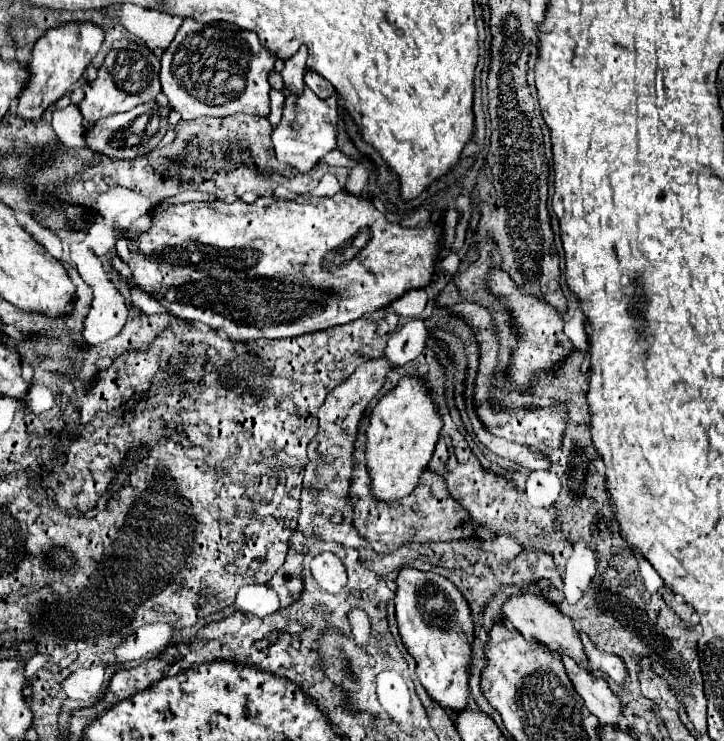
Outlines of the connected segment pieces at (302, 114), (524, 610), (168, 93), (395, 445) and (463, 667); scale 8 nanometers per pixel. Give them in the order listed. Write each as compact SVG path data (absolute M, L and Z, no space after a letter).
M308 86L302 96L290 94L284 102L282 122L272 132L274 152L280 162L290 164L298 172L310 172L316 162L336 148L336 122L338 122L338 96L320 100Z
M530 592L512 596L504 604L502 612L504 612L504 620L510 622L526 640L536 640L538 644L542 644L550 652L556 652L560 656L570 656L576 662L586 660L580 636L578 636L578 632L574 628L574 622L570 618L566 618L564 614L560 614L560 610L556 610L556 606L546 602L542 596L536 596L536 594L530 594Z
M186 18L172 40L170 48L162 54L162 68L160 68L160 82L162 94L168 98L172 110L176 110L182 120L194 120L200 116L230 116L230 114L256 114L268 116L268 74L274 70L274 56L264 50L258 42L258 36L248 30L240 30L228 22L196 22Z
M404 376L400 384L374 406L366 430L366 468L374 500L400 500L416 488L420 474L432 458L440 430L442 418L438 416L426 382Z
M416 568L398 570L396 618L402 642L416 660L416 674L428 696L444 710L462 712L470 704L470 662L474 642L474 622L468 602L460 590L444 576L420 572Z

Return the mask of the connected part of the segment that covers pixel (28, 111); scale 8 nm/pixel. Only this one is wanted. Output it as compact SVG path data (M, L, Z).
M82 22L76 26L62 24L40 36L32 50L32 62L28 66L30 80L18 98L16 116L24 120L40 120L44 110L56 100L60 100L72 88L72 84L82 78L86 66L96 56L102 42L104 42L104 30L92 22Z

